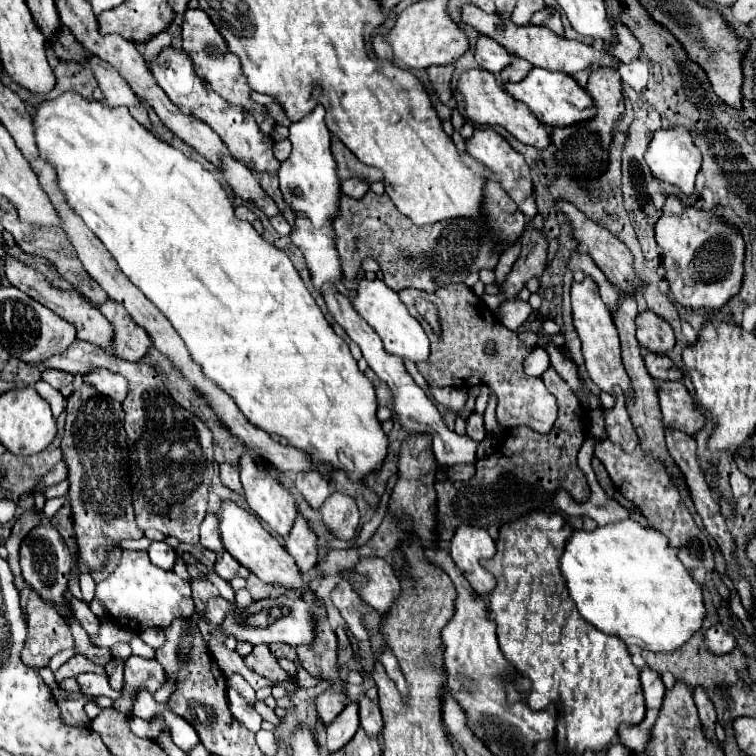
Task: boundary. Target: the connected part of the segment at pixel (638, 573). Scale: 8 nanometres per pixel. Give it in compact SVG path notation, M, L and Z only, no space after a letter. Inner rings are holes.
M633 519L597 527L591 533L583 529L575 531L561 557L561 573L567 579L569 595L581 617L599 631L623 639L627 645L637 645L649 651L671 651L685 645L691 635L701 629L705 619L703 591L679 561L677 549L673 549L661 533L641 527Z

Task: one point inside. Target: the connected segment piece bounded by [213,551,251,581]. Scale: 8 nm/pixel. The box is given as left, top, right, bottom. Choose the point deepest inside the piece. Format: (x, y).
(226, 567)

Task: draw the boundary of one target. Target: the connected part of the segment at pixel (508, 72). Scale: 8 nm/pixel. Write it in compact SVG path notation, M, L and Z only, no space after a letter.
M513 57L513 63L507 69L503 69L503 73L499 73L499 81L501 83L507 83L507 81L519 83L519 81L523 81L527 77L529 71L531 71L531 63L529 61Z

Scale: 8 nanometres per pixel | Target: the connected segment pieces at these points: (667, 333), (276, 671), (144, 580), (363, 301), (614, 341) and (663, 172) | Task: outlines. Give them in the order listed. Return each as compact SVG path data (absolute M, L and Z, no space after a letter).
M641 311L635 319L637 325L637 341L641 347L653 353L667 353L675 345L673 329L663 317L655 315L653 311Z
M255 645L253 653L245 657L245 663L253 671L257 671L259 675L263 675L271 681L289 681L291 679L291 675L279 667L277 659L273 657L273 653L269 651L267 645Z
M125 551L119 567L101 583L97 583L95 595L105 603L111 617L121 625L165 625L173 619L193 617L193 597L189 581L183 581L177 573L159 569L147 557L147 551Z
M361 279L359 287L357 287L357 295L353 299L353 307L355 311L377 331L377 335L383 339L385 351L397 357L407 357L413 363L421 361L427 357L429 353L429 339L423 331L423 327L419 325L419 321L415 317L409 315L407 307L401 303L399 295L389 289L381 279Z
M585 279L583 283L573 283L571 303L573 303L573 323L575 323L575 329L583 343L583 357L585 357L585 367L589 371L589 377L605 393L615 395L615 387L619 387L629 401L633 397L631 395L633 389L631 389L631 381L625 373L625 367L621 363L621 343L619 343L617 327L613 323L611 313L607 313L605 305L599 297L597 285L591 279Z
M677 125L669 129L657 129L645 151L645 161L657 179L677 185L685 195L693 193L695 175L701 169L701 151L695 147L691 139L691 131L687 127Z

